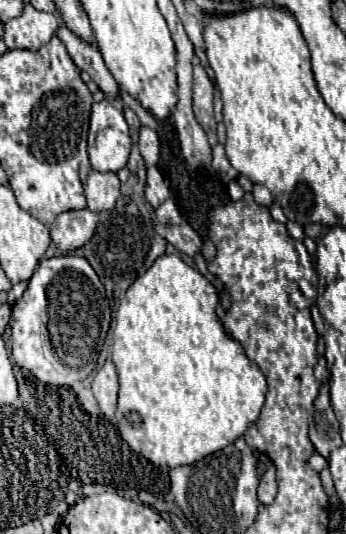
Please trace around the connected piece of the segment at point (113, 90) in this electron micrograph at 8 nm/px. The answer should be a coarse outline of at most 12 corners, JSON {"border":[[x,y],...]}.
{"border":[[66,26],[56,36],[80,70],[104,96],[116,100],[120,86],[104,66],[98,48],[82,42]]}

